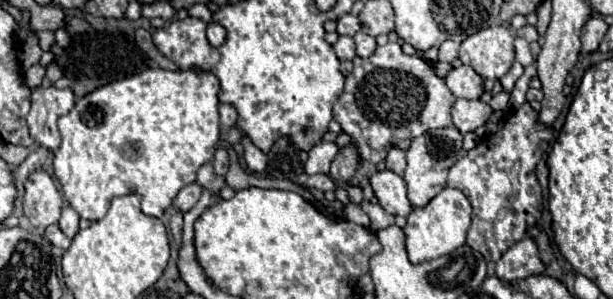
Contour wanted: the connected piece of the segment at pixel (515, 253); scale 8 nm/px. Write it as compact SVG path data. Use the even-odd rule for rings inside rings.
M527 235L525 239L509 247L507 253L503 253L495 263L495 275L505 283L527 279L531 275L545 275L545 265L539 259L535 241Z

